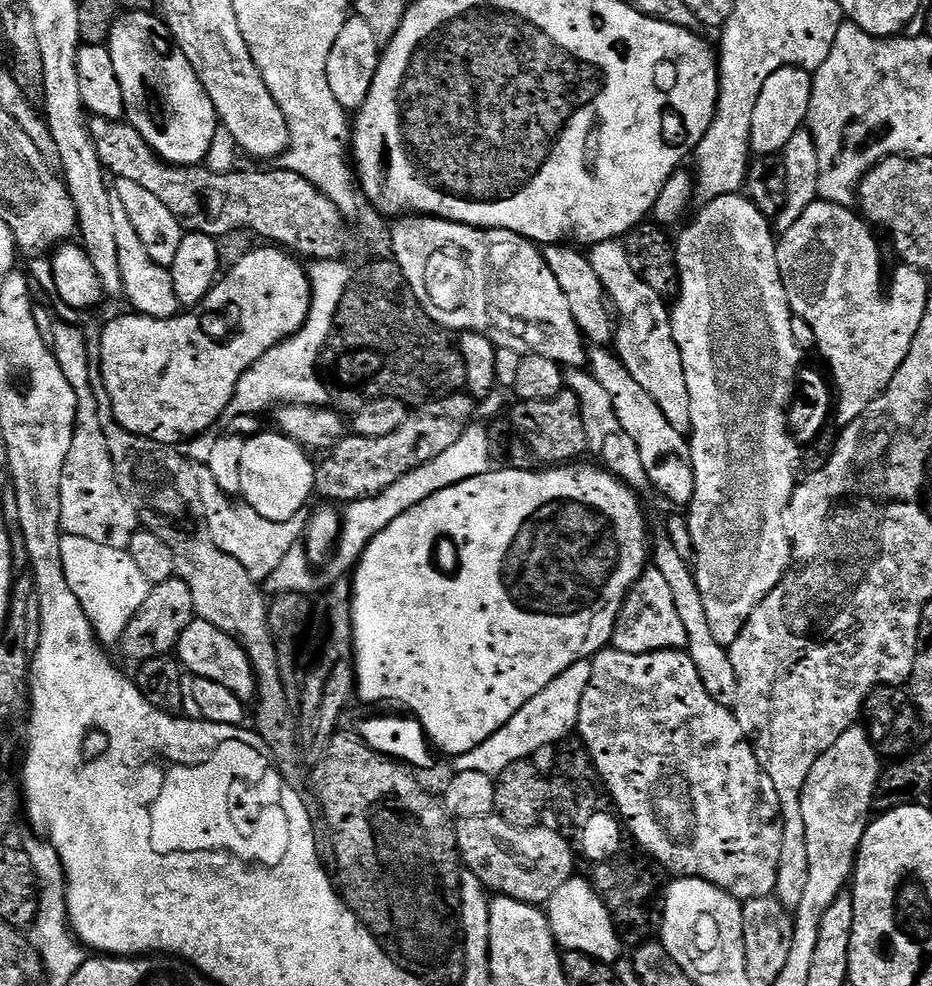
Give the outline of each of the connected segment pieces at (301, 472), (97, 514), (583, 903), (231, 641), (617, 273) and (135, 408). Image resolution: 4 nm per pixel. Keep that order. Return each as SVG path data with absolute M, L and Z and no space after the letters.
M264 430L257 436L247 437L242 450L242 486L240 496L243 503L248 504L262 518L272 522L286 522L290 518L299 517L308 504L308 499L314 496L316 487L316 470L314 460L300 445L295 444L288 436L282 436L275 430Z
M60 322L50 347L58 366L62 366L62 374L66 374L66 382L74 386L78 398L74 438L70 442L66 466L62 466L61 529L70 536L90 538L90 542L98 542L98 546L127 549L138 531L138 517L118 486L114 462L106 446L106 434L102 434L102 422L98 422L98 406L92 393L94 368L88 365L88 340L82 329Z
M573 878L555 892L546 905L546 915L557 945L569 952L581 952L601 960L604 964L615 965L620 956L622 937L616 931L616 924L606 910L602 898L592 889L587 879Z
M199 618L193 619L192 624L186 626L186 630L181 634L174 652L175 655L180 655L180 660L184 663L185 669L183 668L183 671L185 673L192 672L191 675L193 677L201 676L210 682L218 682L218 686L226 686L226 690L234 693L239 700L251 702L252 699L254 699L253 701L257 699L258 677L254 667L253 657L248 657L249 649L241 644L239 640L234 639L230 634L218 630L218 626L214 626L210 622Z
M620 240L591 245L587 253L590 266L594 266L594 274L598 274L605 297L614 309L614 352L626 370L630 370L634 382L658 402L658 410L666 414L666 422L670 422L678 434L688 436L692 431L690 390L686 390L682 354L672 337L672 313L669 305L664 305L665 297L654 291L634 270L628 253L629 249Z
M258 246L242 262L231 265L194 310L169 320L139 314L114 317L100 336L98 376L104 379L102 387L112 399L112 416L116 421L130 434L173 446L207 433L230 406L239 379L268 350L291 338L306 322L312 290L305 265L299 263L303 264L279 246Z

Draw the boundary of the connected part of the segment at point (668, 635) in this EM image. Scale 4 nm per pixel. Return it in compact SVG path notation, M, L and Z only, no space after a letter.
M654 566L645 568L622 606L614 626L611 647L626 654L646 654L662 650L684 650L687 646L686 630L682 627L682 617L674 607L674 594L670 594L670 585Z

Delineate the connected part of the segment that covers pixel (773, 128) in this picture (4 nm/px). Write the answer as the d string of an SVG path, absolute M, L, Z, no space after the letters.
M806 68L774 70L770 78L766 78L750 126L750 144L757 157L783 153L786 142L805 127L812 97L812 78L813 73Z

